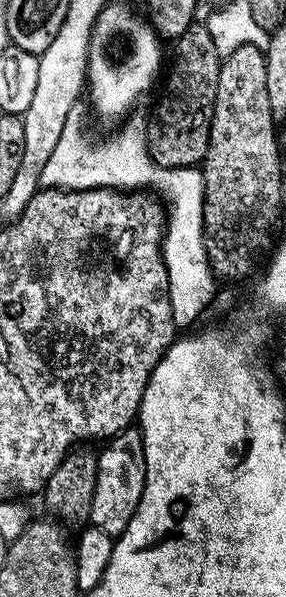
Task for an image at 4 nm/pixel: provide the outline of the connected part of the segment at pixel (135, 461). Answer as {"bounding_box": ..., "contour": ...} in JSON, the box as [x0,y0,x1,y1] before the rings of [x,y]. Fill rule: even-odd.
{"bounding_box":[88,428,146,536],"contour":[[[129,428],[117,434],[107,443],[104,451],[99,451],[98,476],[92,493],[92,507],[88,522],[102,528],[102,532],[119,536],[130,524],[140,503],[146,480],[146,460],[144,459],[144,437],[139,429]]]}

